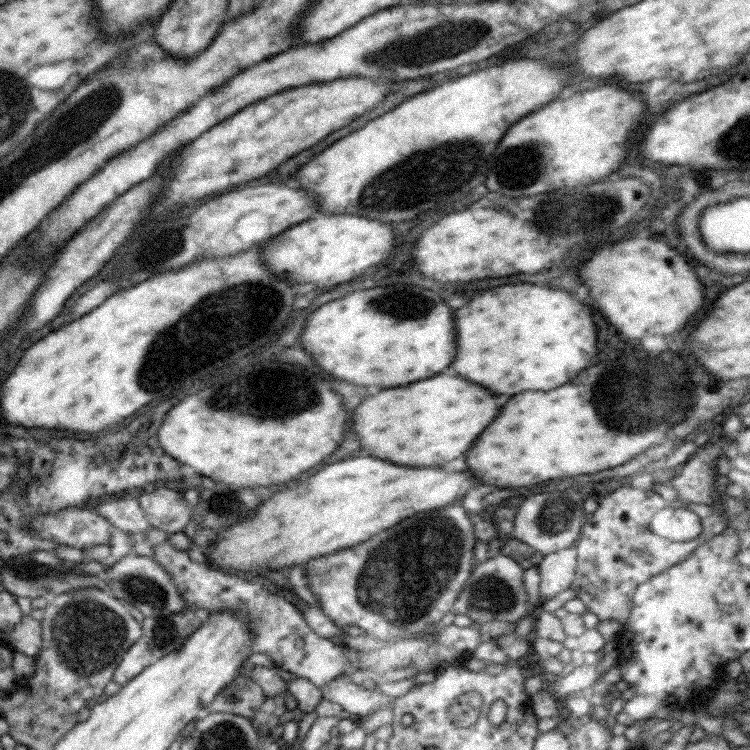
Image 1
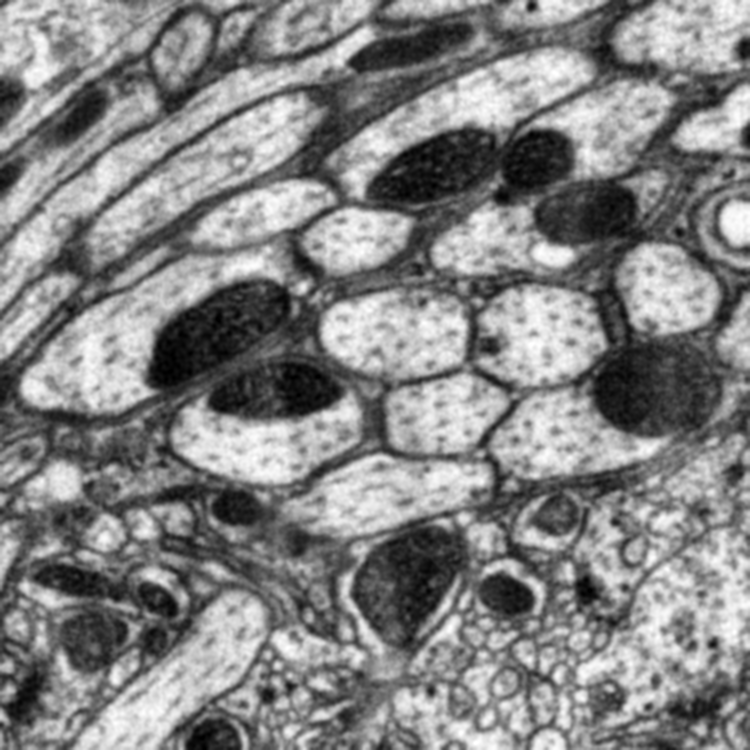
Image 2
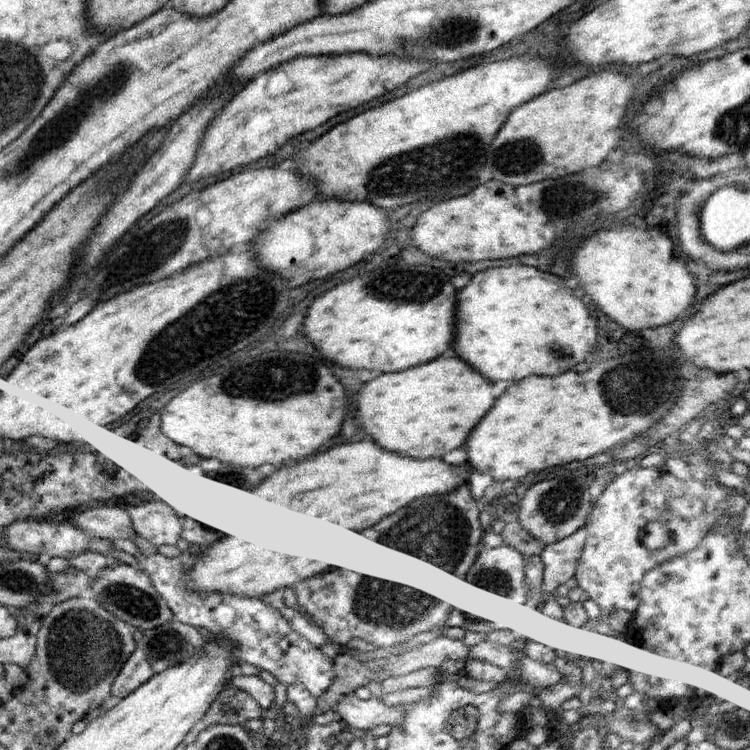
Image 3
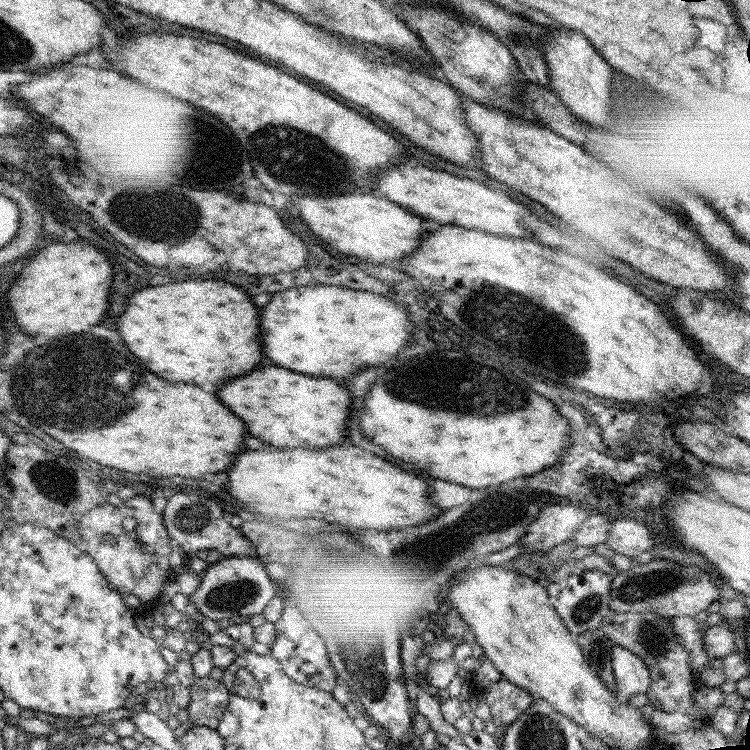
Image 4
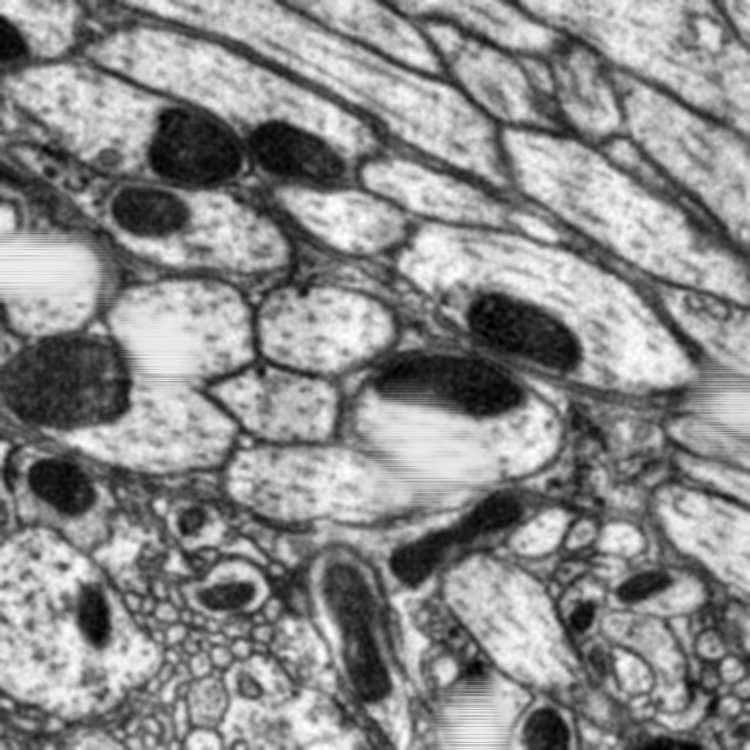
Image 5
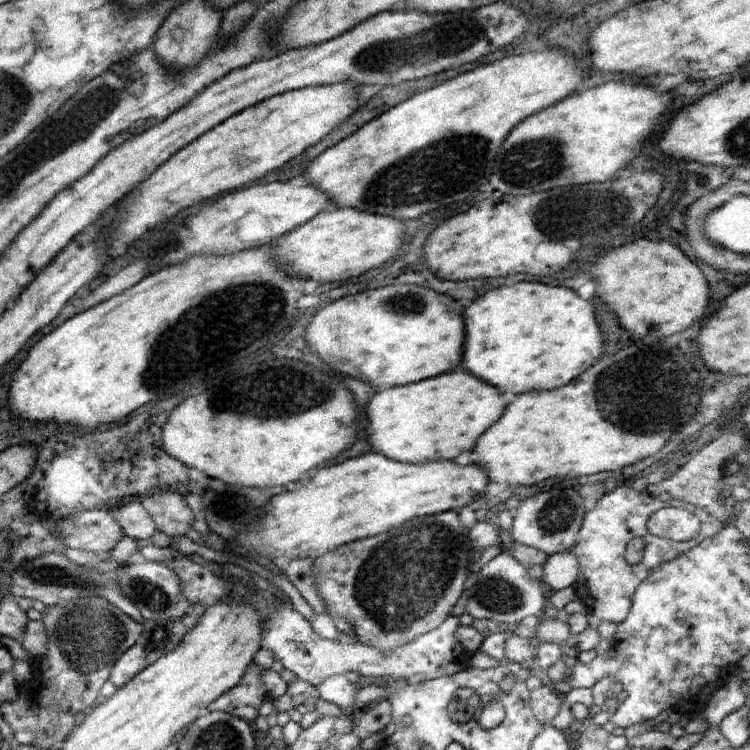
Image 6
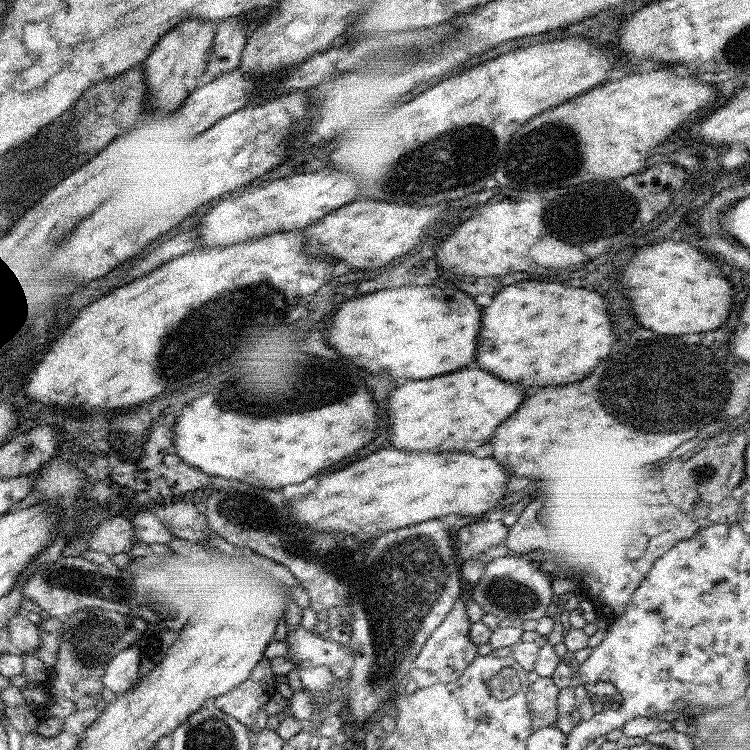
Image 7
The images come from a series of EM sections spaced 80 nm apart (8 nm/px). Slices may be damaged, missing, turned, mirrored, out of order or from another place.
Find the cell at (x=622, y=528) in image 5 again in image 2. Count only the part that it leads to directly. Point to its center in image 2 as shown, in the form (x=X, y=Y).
(x=106, y=534)

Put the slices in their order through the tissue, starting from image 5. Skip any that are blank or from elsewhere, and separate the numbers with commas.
5, 4, 7, 2, 6, 1, 3

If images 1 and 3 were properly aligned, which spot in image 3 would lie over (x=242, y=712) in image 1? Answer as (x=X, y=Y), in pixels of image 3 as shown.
(x=237, y=723)

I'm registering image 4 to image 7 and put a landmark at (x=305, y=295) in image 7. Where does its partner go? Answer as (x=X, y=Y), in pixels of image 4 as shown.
(x=444, y=295)

